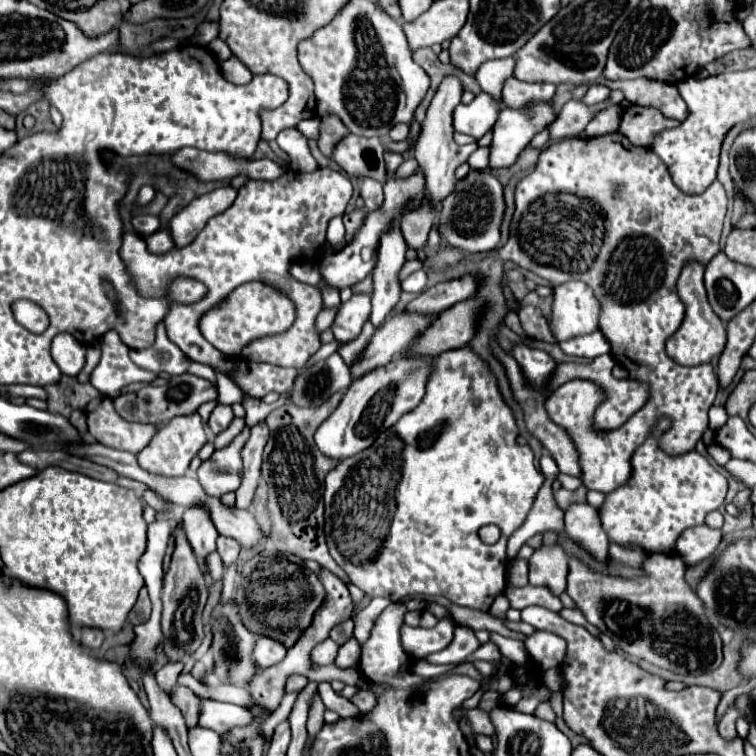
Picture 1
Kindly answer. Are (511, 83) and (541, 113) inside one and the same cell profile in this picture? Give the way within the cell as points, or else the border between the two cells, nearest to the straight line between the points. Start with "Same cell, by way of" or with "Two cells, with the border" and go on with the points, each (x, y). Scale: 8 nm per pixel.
Two cells, with the border (527, 110), (531, 103), (536, 103), (537, 101), (547, 102), (552, 100)

